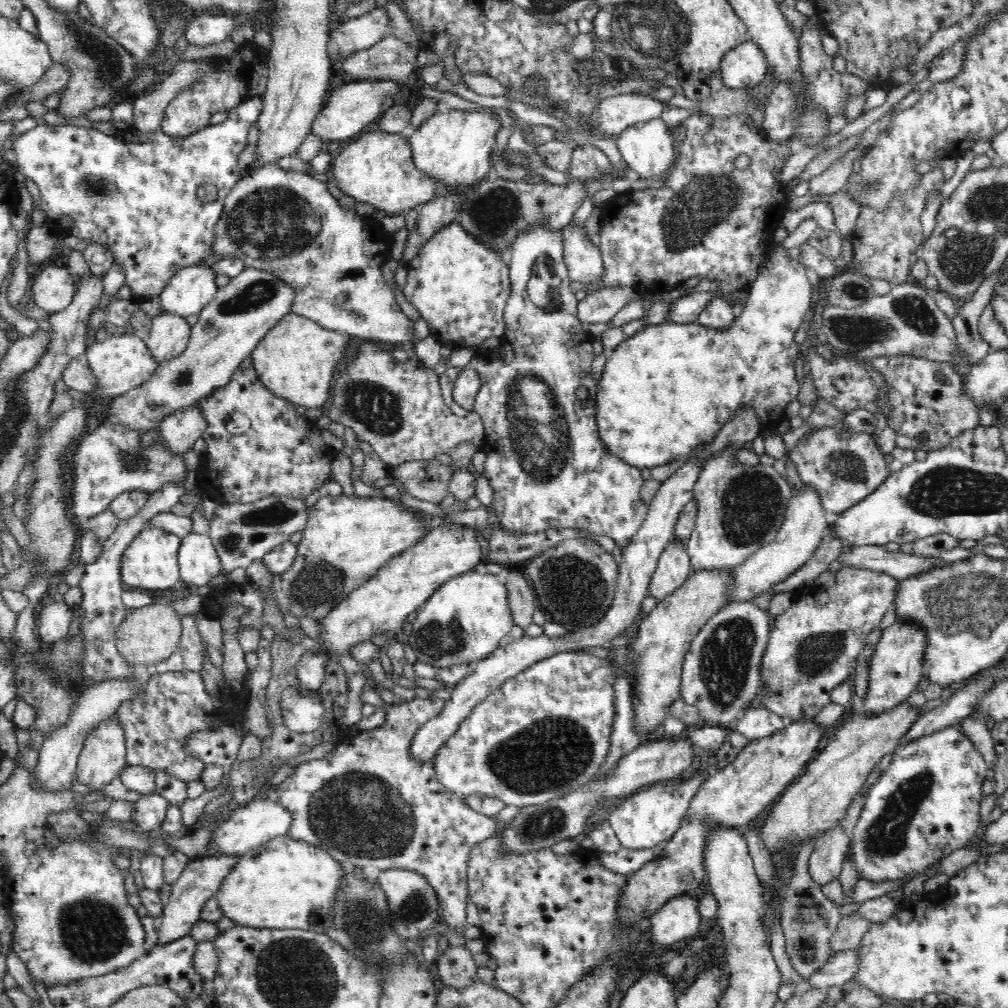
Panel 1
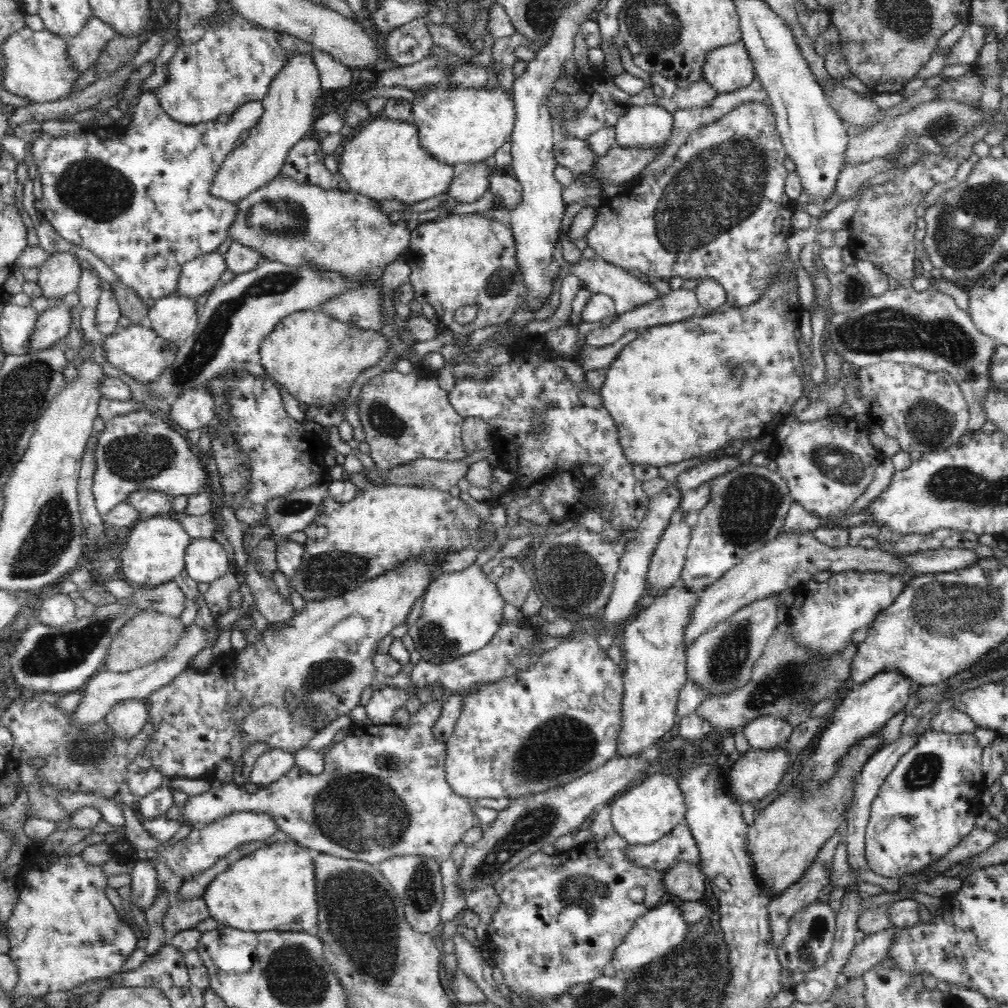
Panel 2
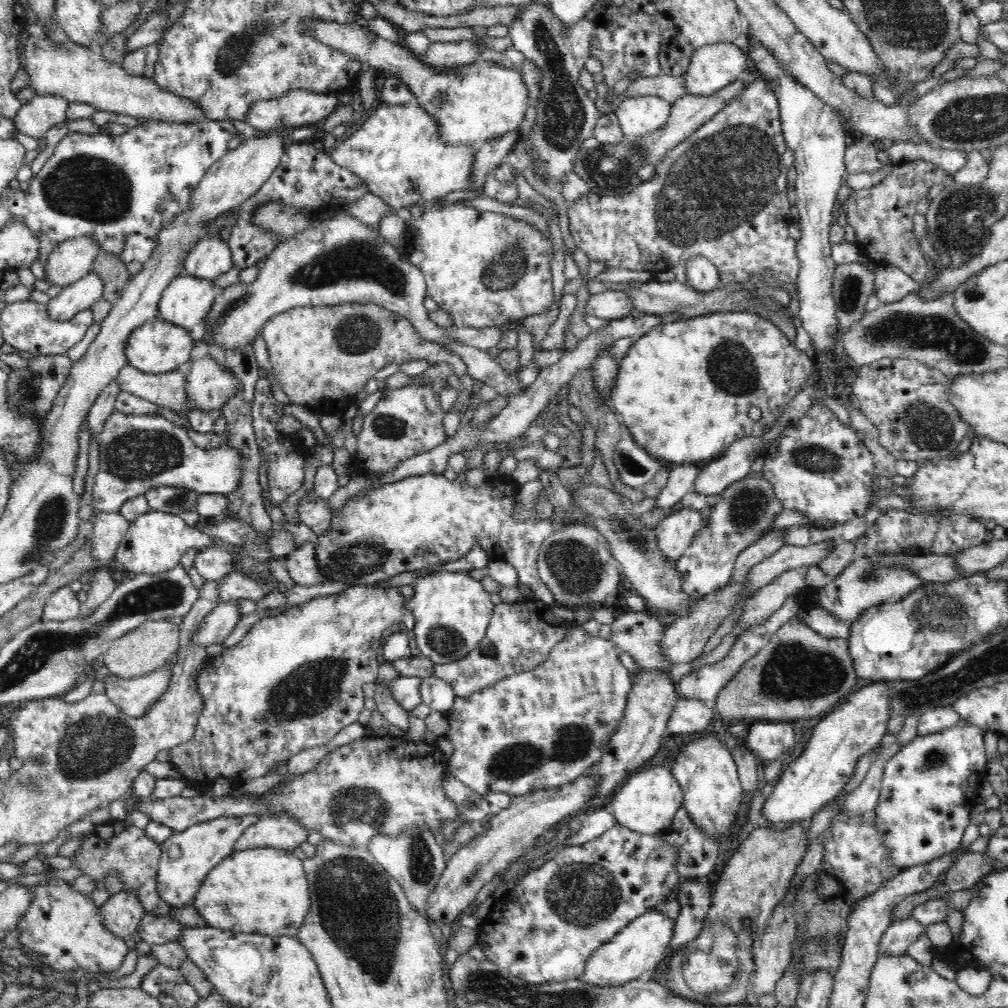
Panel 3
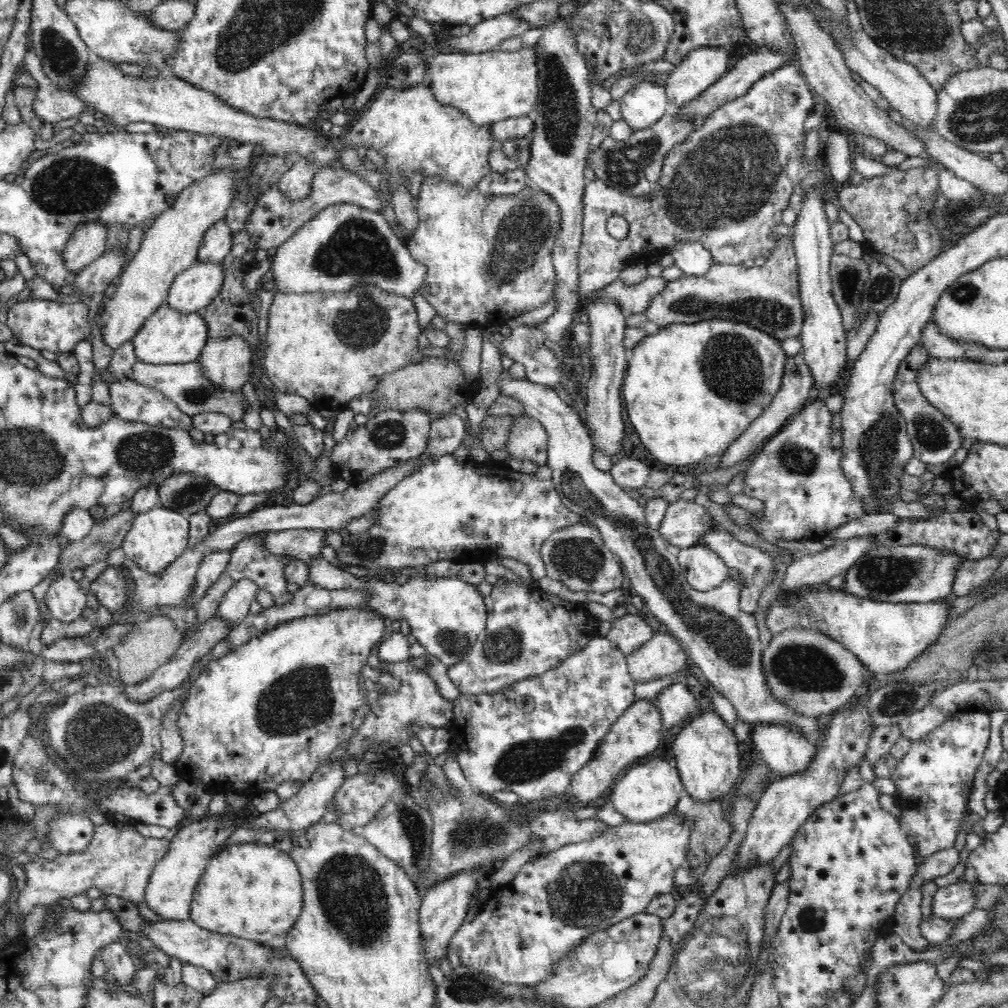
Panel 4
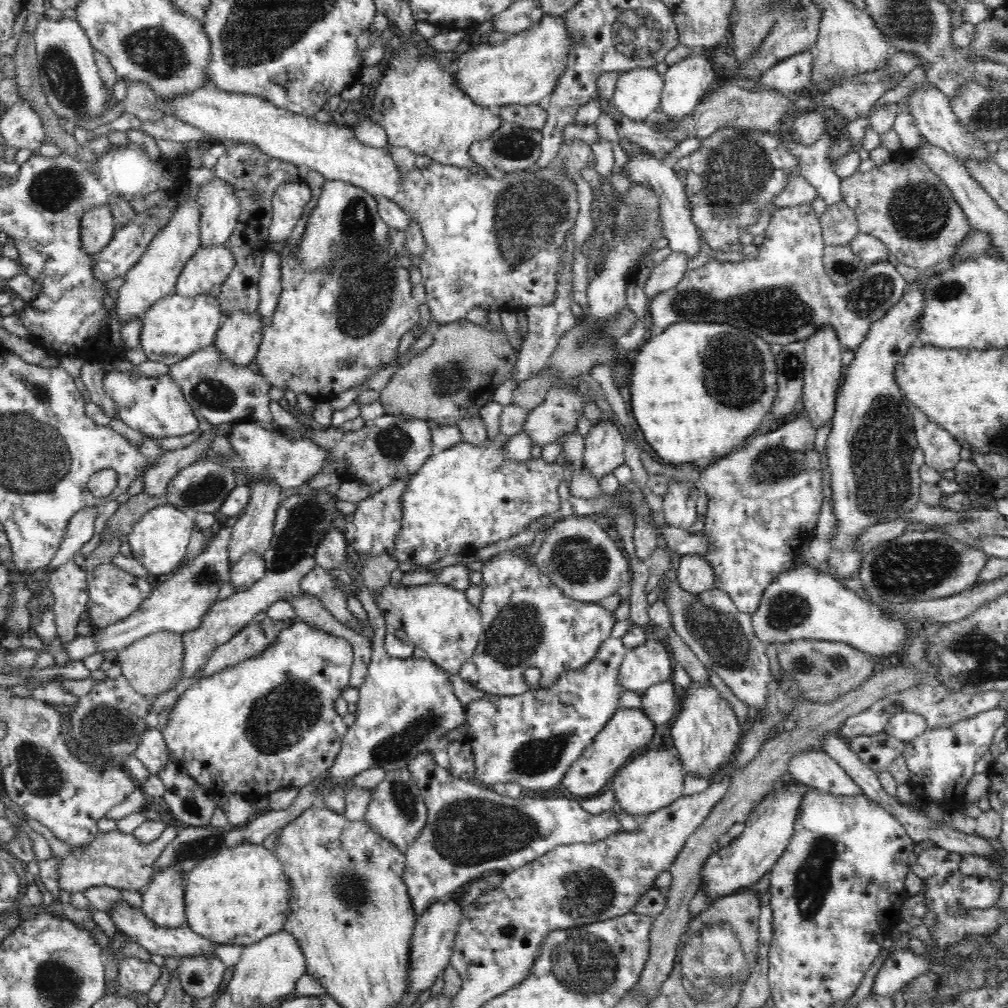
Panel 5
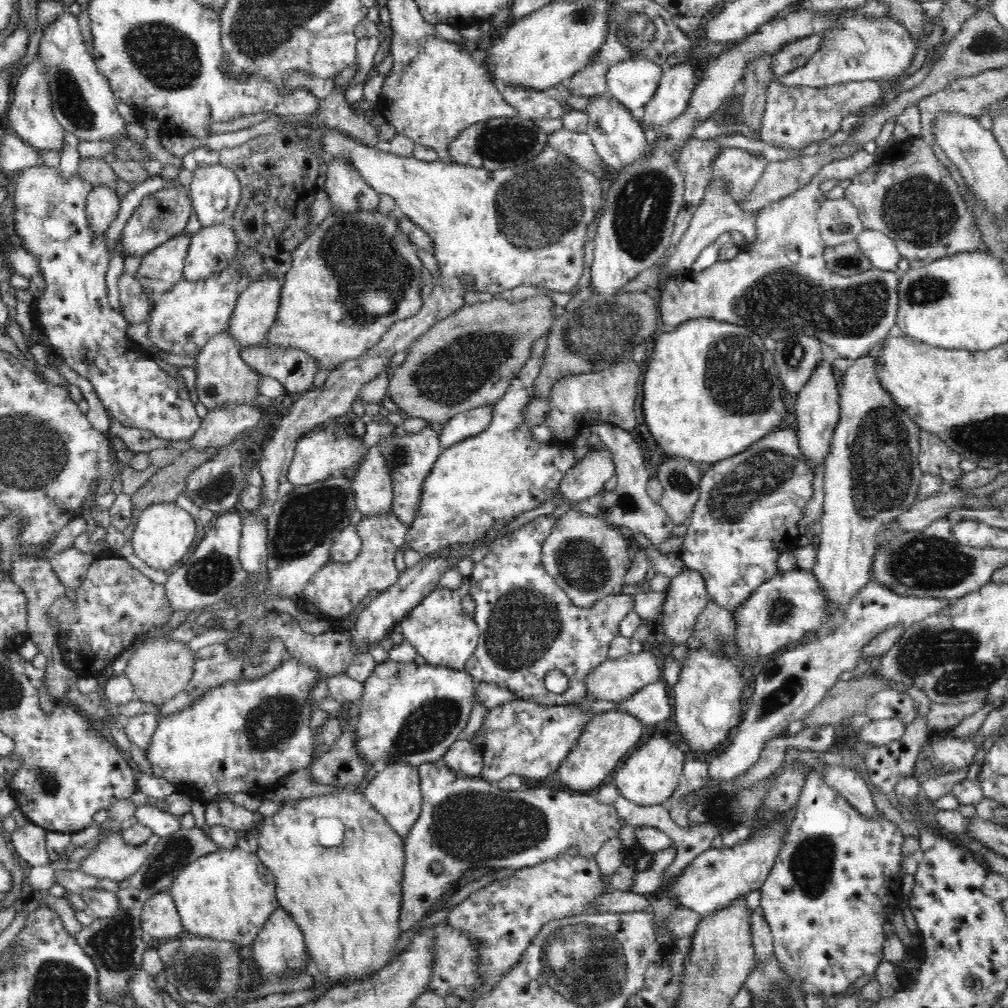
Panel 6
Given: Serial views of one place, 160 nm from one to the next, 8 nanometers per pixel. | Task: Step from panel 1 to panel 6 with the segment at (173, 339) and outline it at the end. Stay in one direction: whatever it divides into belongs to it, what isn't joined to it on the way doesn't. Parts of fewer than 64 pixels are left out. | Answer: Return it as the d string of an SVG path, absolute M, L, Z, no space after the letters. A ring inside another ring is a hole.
M229 222L203 226L190 237L184 278L195 281L224 270L234 260L237 246L236 231Z

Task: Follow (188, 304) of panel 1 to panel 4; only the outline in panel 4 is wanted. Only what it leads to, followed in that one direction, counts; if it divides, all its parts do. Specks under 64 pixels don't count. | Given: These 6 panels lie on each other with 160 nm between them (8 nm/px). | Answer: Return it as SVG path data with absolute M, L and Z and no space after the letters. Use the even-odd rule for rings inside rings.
M224 220L213 223L205 232L199 246L197 261L199 263L219 263L223 266L232 252L232 231Z

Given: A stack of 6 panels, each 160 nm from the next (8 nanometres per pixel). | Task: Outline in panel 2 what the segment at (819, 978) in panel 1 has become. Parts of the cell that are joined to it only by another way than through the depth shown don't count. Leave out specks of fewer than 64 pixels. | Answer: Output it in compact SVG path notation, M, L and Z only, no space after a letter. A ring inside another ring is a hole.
M890 926L876 934L862 936L849 954L847 964L843 967L841 979L863 977L876 964L883 962L895 942L896 928Z

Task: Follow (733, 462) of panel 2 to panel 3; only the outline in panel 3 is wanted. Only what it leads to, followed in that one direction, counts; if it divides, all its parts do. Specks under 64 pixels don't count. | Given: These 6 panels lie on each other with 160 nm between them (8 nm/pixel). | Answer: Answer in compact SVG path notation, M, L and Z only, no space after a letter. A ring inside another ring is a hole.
M695 464L676 465L669 472L669 480L662 493L656 498L660 508L670 512L673 506L683 501L686 494L693 491L701 470Z

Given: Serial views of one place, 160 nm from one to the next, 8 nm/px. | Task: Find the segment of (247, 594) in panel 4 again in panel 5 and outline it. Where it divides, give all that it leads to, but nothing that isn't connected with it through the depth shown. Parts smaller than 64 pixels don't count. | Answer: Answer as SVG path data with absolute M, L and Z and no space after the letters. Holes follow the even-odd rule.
M256 553L245 554L232 568L229 582L236 589L234 594L250 590L265 575L265 562Z

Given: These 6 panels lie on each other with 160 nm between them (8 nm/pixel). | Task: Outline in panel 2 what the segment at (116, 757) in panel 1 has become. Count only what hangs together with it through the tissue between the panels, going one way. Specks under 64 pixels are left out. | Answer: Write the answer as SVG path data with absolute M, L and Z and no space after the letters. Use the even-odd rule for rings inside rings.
M127 700L118 703L116 708L110 711L105 724L117 740L134 740L142 734L142 729L148 720L148 703L142 700Z

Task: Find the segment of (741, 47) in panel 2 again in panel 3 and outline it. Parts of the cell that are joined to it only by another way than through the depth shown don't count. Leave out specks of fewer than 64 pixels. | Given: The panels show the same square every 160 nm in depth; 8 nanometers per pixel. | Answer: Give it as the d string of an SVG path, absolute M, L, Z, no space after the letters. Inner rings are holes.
M733 43L698 48L685 75L686 93L707 97L731 85L746 73L746 54Z

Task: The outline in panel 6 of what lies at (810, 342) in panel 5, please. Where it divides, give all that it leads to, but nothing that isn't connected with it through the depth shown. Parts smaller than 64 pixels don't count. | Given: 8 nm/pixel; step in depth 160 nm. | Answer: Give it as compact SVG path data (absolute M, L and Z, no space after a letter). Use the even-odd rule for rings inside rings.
M822 360L814 370L812 378L797 393L795 400L795 414L797 418L797 439L806 467L816 476L818 466L825 466L828 455L832 451L832 438L840 420L839 389L836 388L836 379L833 375L832 363Z

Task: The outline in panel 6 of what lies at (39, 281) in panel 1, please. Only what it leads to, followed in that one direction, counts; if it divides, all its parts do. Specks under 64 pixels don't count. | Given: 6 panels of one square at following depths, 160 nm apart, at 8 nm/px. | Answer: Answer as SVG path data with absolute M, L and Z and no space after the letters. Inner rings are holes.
M93 185L85 200L85 213L94 231L103 233L116 220L121 208L121 195L110 185Z

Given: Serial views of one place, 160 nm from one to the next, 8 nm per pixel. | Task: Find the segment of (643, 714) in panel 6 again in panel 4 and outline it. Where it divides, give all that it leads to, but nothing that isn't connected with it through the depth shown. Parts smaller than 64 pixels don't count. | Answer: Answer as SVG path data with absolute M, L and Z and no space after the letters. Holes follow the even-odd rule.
M672 684L664 688L654 699L662 713L663 730L670 730L676 724L680 728L687 718L692 718L701 708L696 693L690 690L688 684Z

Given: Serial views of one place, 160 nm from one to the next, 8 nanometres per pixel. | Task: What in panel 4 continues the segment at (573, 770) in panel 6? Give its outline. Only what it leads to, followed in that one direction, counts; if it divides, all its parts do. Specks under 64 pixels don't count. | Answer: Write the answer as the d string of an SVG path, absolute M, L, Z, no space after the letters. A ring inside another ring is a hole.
M637 698L625 710L625 713L613 723L604 742L597 747L590 762L585 763L581 769L574 774L571 780L569 794L578 800L588 803L590 800L600 798L615 783L623 770L631 768L635 762L648 757L650 752L658 748L660 736L662 736L662 713L658 710L655 699Z

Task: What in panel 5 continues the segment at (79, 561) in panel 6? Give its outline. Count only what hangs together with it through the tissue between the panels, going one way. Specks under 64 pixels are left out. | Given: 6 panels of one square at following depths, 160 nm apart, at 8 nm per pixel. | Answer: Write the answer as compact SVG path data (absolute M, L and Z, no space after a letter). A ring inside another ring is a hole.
M73 561L63 564L54 570L49 584L57 636L63 642L74 640L74 636L77 636L76 624L80 620L80 614L88 608L86 571Z

